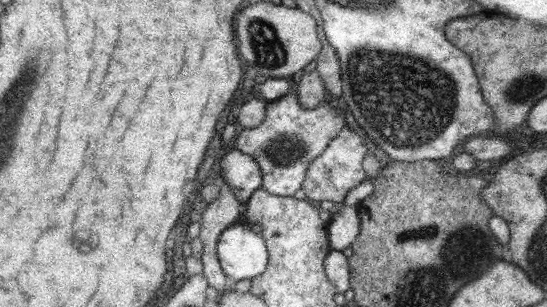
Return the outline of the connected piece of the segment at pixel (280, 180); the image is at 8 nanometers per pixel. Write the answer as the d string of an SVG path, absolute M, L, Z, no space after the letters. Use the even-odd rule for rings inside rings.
M293 86L284 97L266 101L265 120L261 126L242 128L235 141L235 149L252 156L259 164L263 190L269 191L269 194L293 197L308 176L309 164L325 152L343 126L343 118L329 104L325 104L325 100L317 108L309 110L301 103Z

